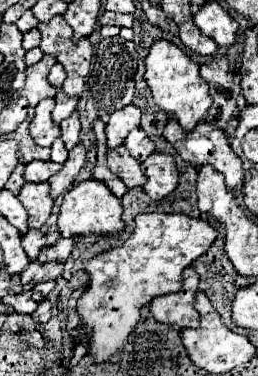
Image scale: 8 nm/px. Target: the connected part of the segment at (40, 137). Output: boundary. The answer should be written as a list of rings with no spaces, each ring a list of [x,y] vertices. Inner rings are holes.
[[[44,99],[36,105],[36,113],[30,121],[30,135],[40,147],[50,147],[54,139],[60,137],[60,127],[52,123],[52,109],[54,109],[54,99]]]

